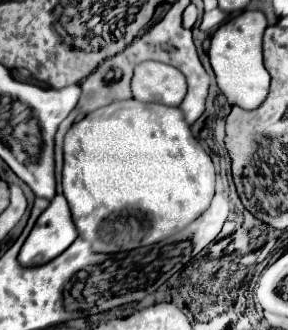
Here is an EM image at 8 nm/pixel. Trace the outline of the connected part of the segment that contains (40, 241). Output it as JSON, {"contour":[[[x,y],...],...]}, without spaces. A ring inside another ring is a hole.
{"contour":[[[57,194],[49,208],[39,216],[19,254],[22,266],[35,267],[47,264],[65,252],[77,238],[75,224],[63,194]]]}

